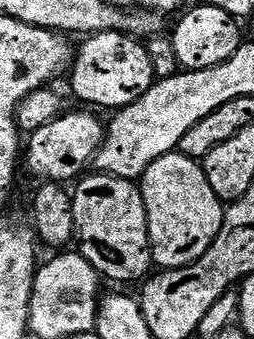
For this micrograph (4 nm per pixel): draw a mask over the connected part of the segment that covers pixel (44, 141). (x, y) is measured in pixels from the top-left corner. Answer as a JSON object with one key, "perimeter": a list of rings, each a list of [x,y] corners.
{"perimeter":[[[70,111],[49,125],[30,132],[28,139],[31,140],[28,143],[26,140],[25,159],[27,155],[27,167],[36,175],[36,180],[62,184],[66,184],[67,179],[78,180],[92,166],[95,155],[103,145],[105,123],[87,111]]]}

